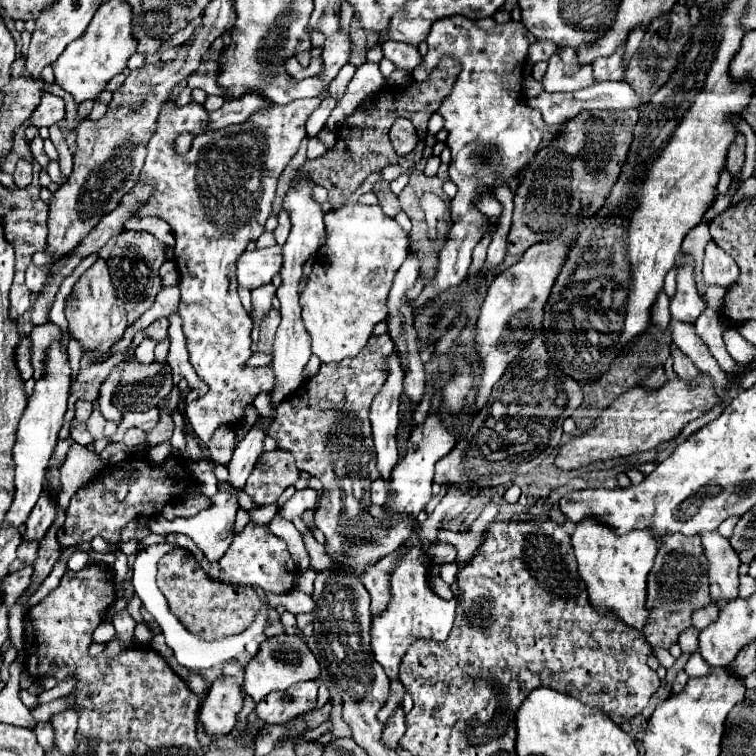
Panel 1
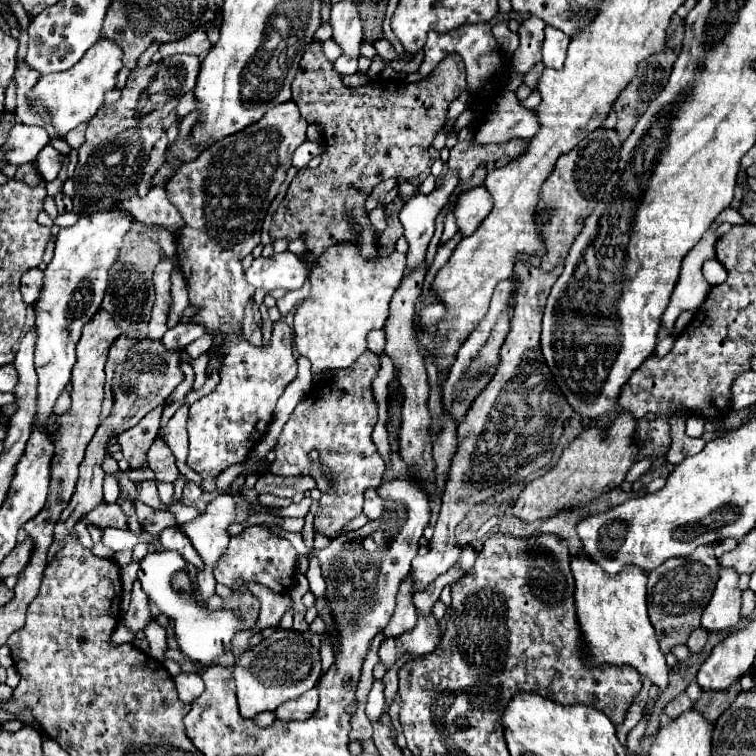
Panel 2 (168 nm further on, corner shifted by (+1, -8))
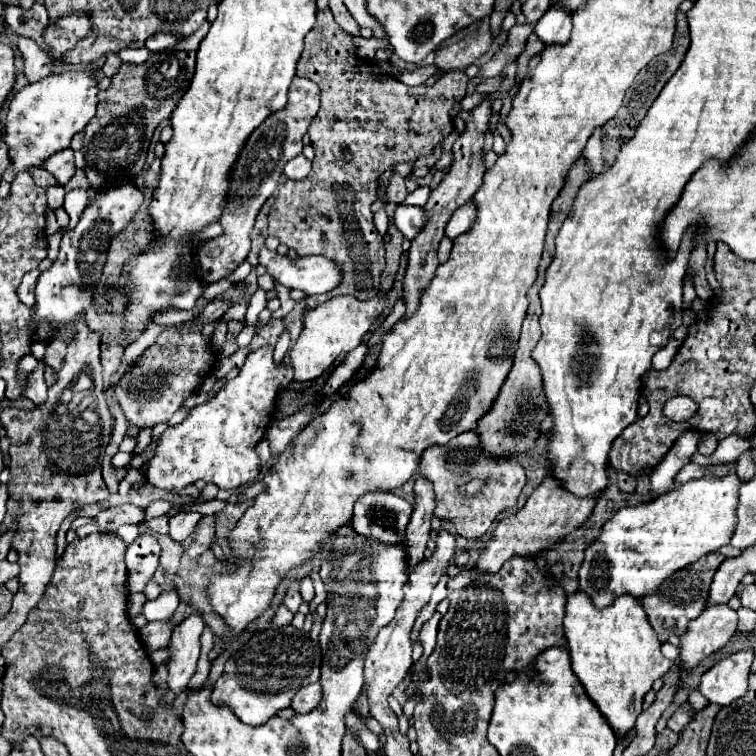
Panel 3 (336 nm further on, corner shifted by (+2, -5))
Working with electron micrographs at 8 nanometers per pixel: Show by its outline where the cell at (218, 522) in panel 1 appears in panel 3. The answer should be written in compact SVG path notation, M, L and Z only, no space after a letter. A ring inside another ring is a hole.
M198 614L188 616L172 634L170 662L168 662L168 690L178 696L188 680L194 676L196 662L200 656L200 634L204 622Z

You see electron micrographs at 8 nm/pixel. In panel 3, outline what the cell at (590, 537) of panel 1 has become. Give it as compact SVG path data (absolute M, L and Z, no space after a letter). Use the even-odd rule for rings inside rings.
M578 590L566 602L564 636L572 658L572 670L586 694L608 720L614 734L620 740L626 738L642 712L646 692L652 688L654 680L662 678L672 666L672 662L660 652L660 640L652 626L648 626L642 602L624 596L604 610L594 610L592 600Z

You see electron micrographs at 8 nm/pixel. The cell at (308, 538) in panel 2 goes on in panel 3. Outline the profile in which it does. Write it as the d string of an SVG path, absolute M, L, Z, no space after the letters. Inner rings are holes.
M313 570L311 578L313 580L315 597L309 604L309 608L311 612L315 612L316 608L319 604L325 602L327 598L327 591L325 589L325 585L321 580L320 576L318 575L318 571Z

